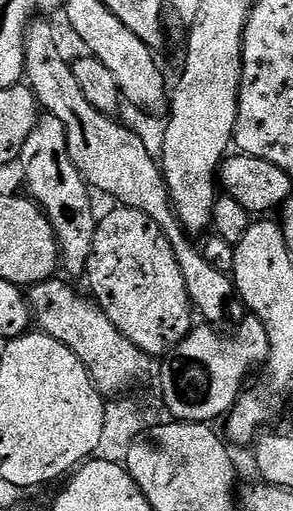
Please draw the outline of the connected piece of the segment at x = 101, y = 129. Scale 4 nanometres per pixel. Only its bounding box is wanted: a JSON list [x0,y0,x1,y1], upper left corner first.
[24,19,244,326]

